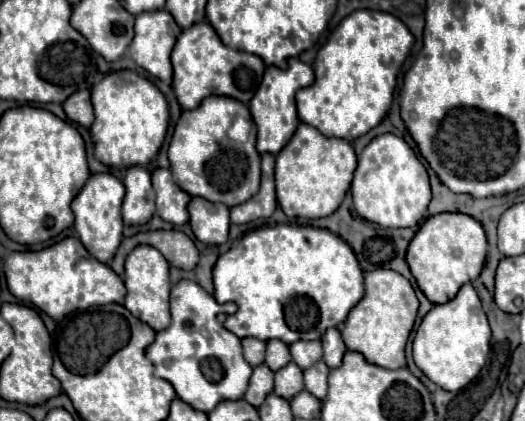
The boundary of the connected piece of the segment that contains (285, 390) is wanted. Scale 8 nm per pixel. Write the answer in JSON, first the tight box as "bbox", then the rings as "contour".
{"bbox":[274,363,304,399],"contour":[[[288,363],[276,371],[276,379],[274,379],[274,393],[276,395],[280,395],[284,399],[292,399],[302,389],[304,389],[302,369],[296,363]]]}

